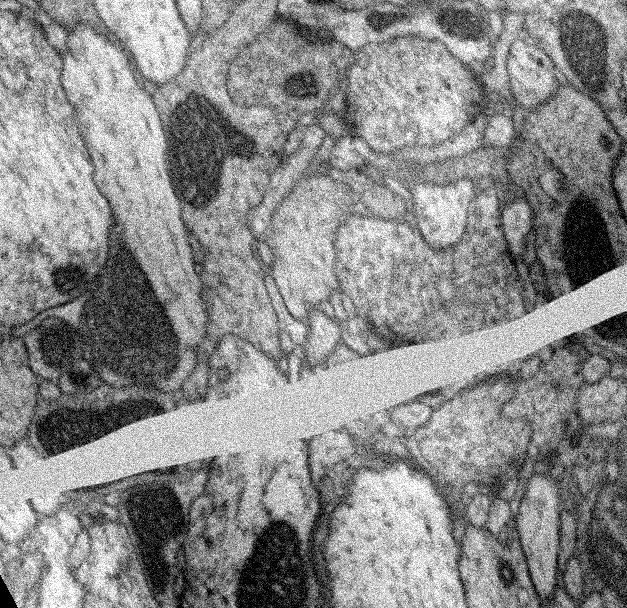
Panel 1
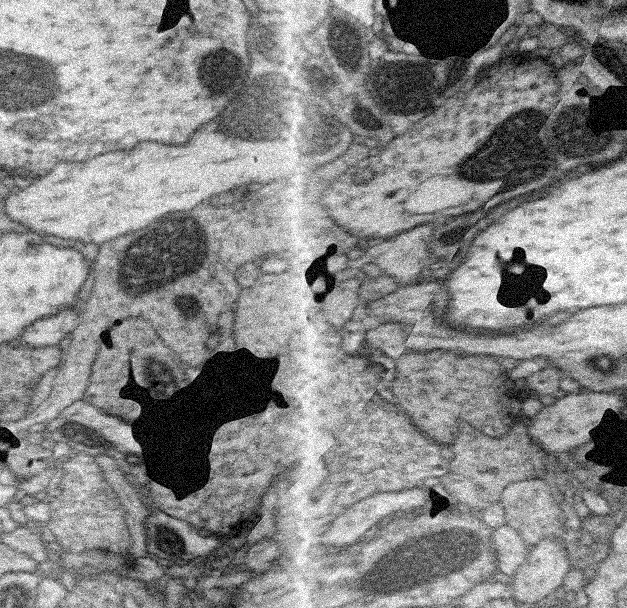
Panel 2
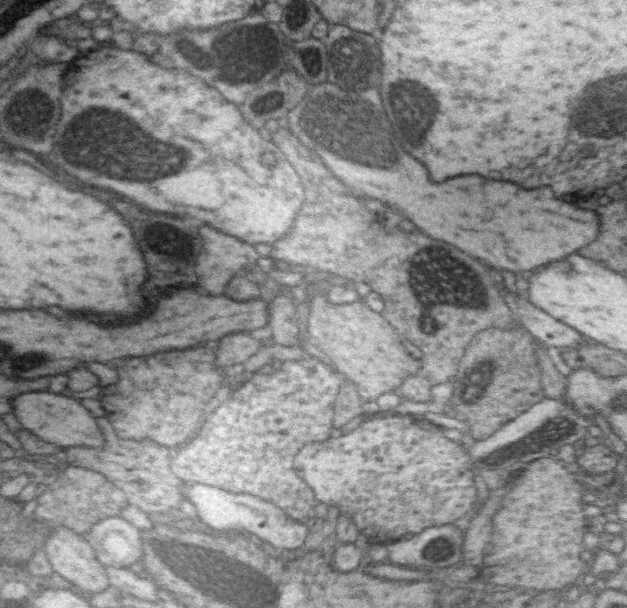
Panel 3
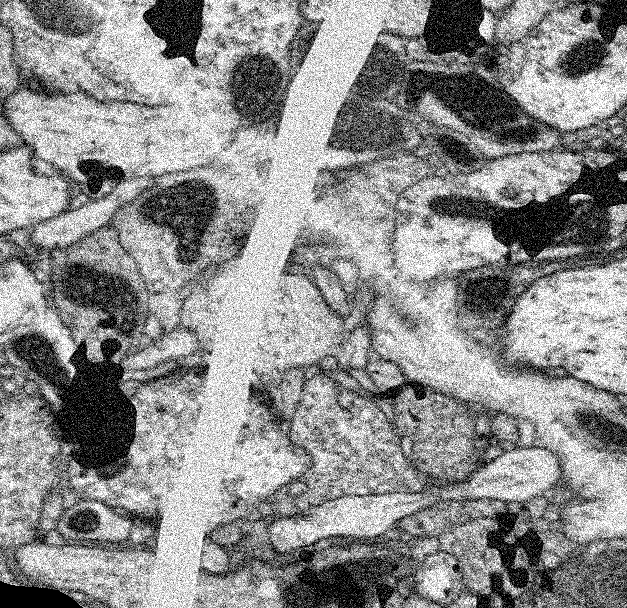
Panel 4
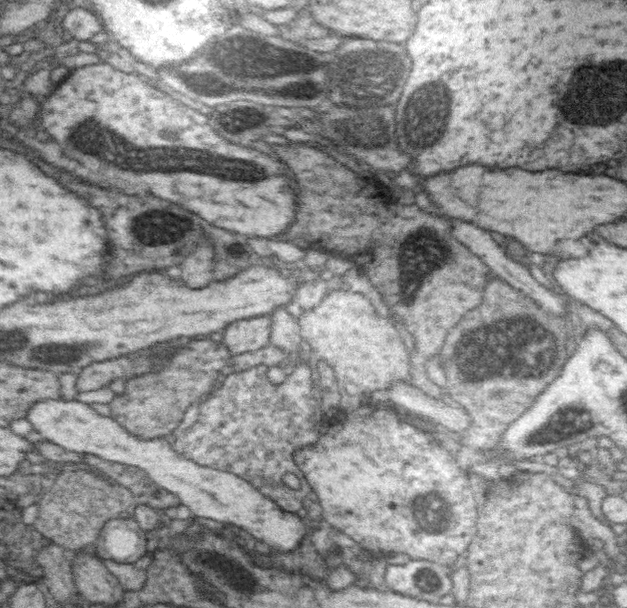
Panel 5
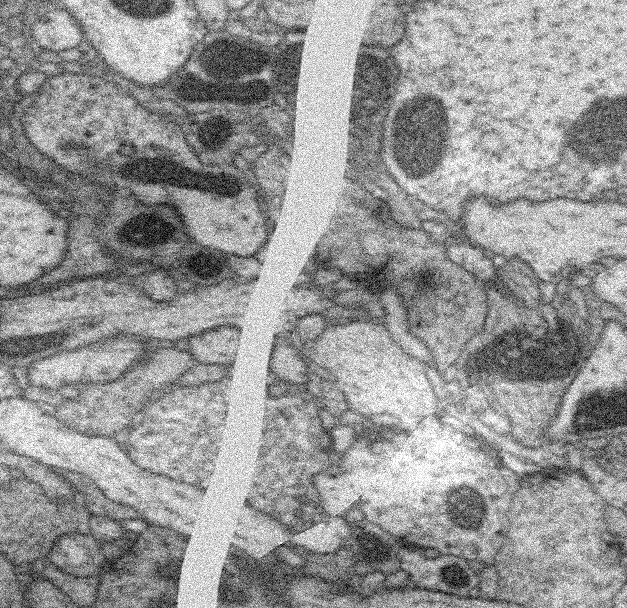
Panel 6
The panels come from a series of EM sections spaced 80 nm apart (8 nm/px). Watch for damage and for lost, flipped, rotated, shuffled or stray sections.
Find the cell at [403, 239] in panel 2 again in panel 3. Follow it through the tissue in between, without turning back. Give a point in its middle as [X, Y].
[222, 257]

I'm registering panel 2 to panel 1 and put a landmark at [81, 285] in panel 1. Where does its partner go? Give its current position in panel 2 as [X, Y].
[228, 77]

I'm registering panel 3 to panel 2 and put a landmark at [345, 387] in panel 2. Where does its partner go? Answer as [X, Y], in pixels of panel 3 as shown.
[280, 402]

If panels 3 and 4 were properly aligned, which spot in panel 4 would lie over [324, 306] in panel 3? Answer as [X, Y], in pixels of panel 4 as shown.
[333, 296]

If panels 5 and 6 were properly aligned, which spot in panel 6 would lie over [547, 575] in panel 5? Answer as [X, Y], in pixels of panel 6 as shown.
[582, 573]

